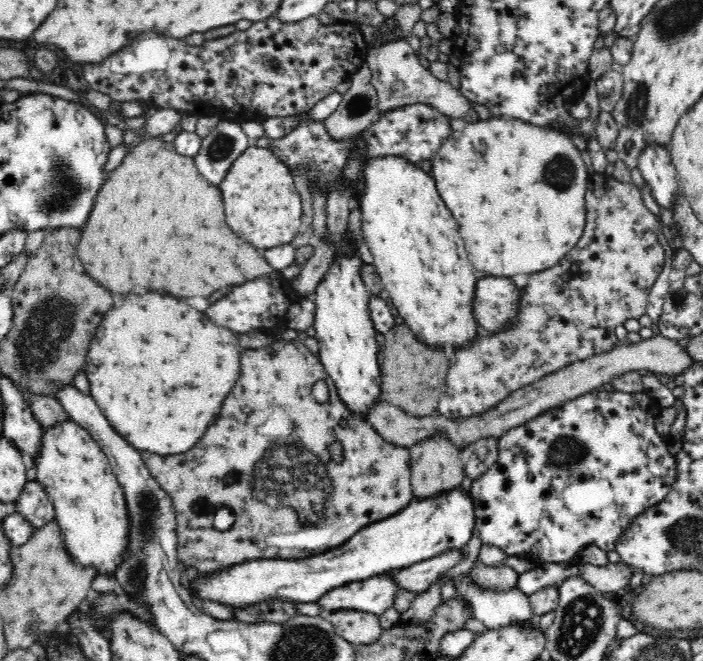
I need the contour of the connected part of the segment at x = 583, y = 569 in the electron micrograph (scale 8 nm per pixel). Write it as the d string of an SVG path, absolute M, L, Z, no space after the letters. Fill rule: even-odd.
M622 560L618 563L608 562L604 566L583 563L578 565L581 577L601 593L622 590L630 584L632 576L638 572L644 573L641 569L626 564Z

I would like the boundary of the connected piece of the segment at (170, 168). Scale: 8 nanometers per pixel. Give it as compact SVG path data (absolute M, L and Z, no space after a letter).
M159 137L147 138L126 150L123 162L107 174L104 184L100 186L92 206L92 214L81 229L76 246L77 257L98 284L118 294L126 294L136 284L142 284L152 290L166 290L174 296L204 298L214 290L244 284L244 280L260 277L268 277L275 282L280 280L280 271L267 263L263 252L252 248L252 244L248 244L246 240L240 240L228 228L224 220L220 190L214 184L208 184L208 180L204 180L204 176L200 176L196 168L192 157L178 154L173 142Z

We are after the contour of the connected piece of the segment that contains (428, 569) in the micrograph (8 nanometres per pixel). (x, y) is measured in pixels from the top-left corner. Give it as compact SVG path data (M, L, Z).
M460 548L442 552L434 558L397 570L394 572L395 581L399 588L423 593L432 583L436 583L440 576L454 568L456 564L460 564L465 557L466 554L463 554Z

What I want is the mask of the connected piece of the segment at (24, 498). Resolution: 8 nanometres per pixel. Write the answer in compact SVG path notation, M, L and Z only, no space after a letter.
M29 480L22 491L15 511L24 515L34 528L40 528L55 518L54 506L42 483Z

